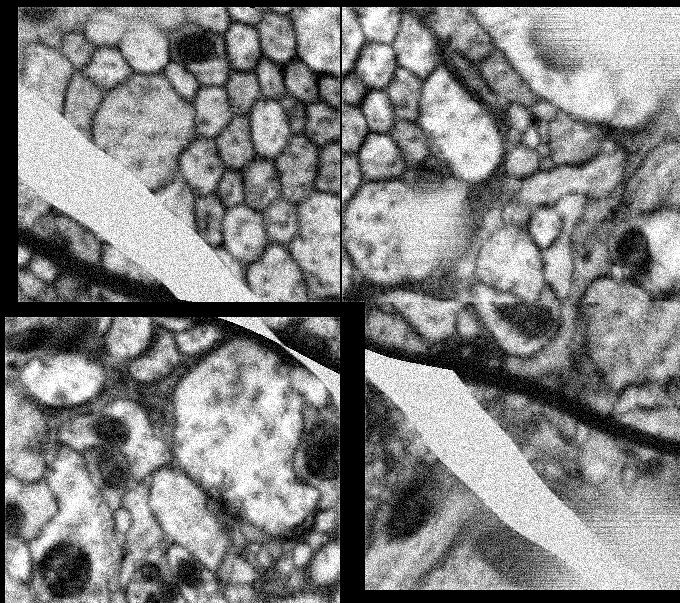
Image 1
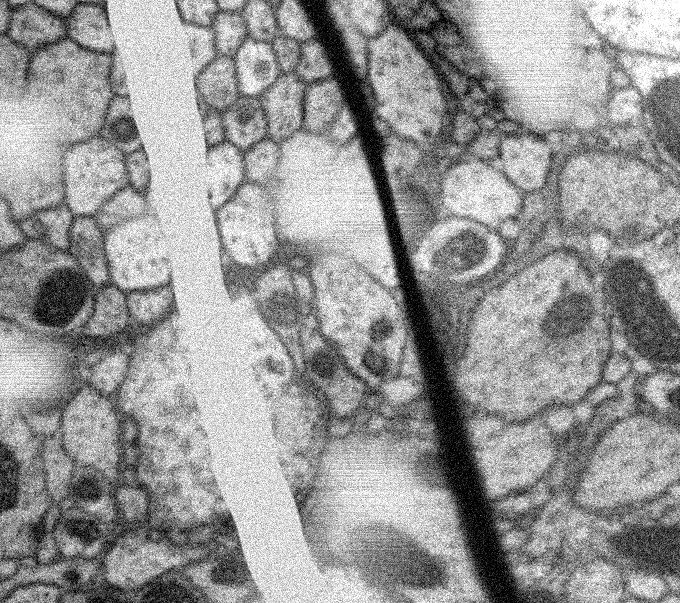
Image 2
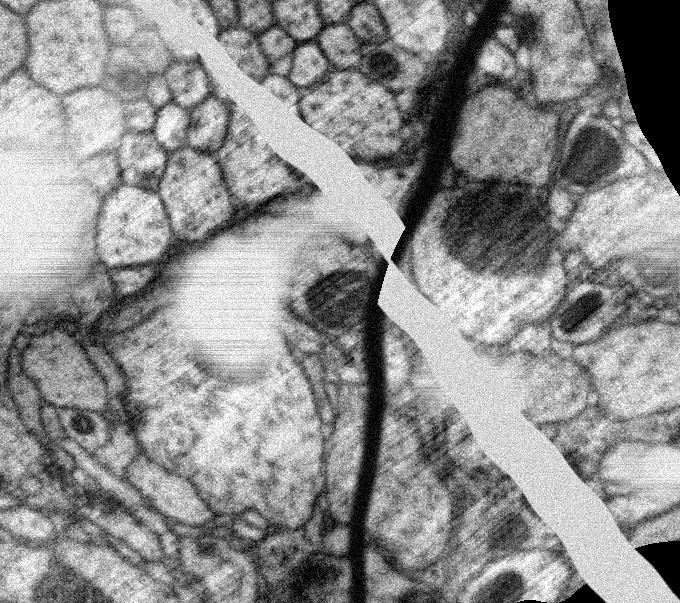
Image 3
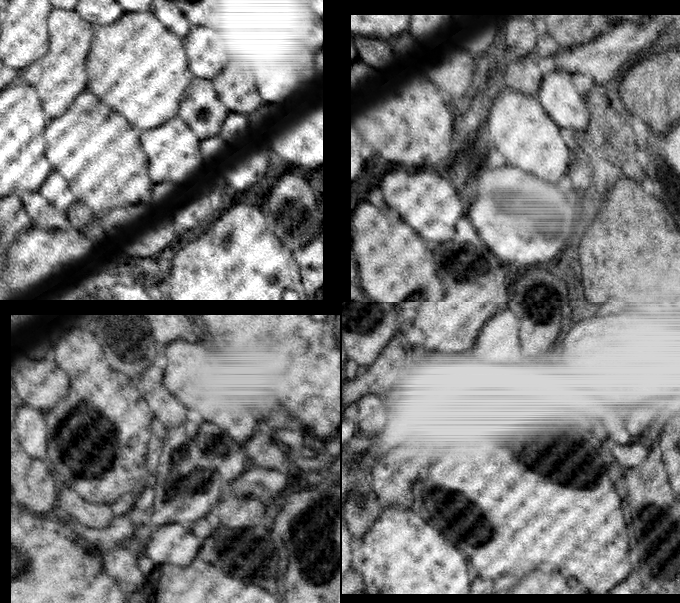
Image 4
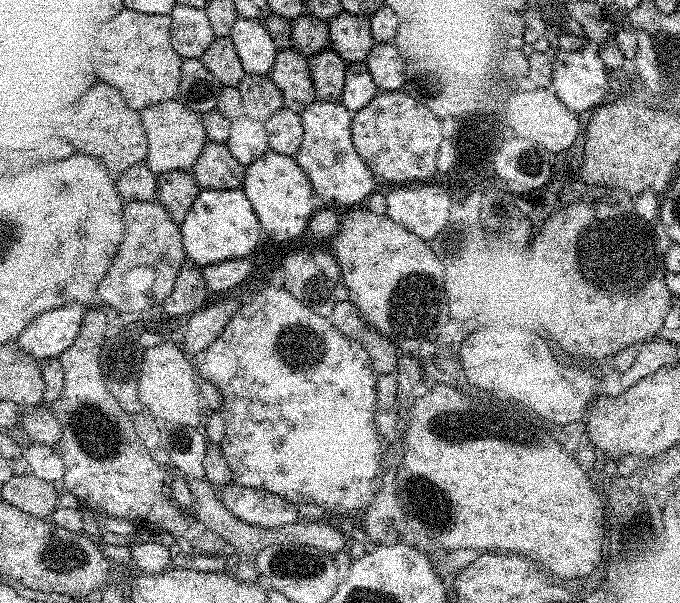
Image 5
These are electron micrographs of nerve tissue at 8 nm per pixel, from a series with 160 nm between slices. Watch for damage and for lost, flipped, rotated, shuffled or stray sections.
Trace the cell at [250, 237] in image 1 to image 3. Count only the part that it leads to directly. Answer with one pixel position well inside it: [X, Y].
[171, 128]

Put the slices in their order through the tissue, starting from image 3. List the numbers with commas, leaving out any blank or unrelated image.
3, 5, 2, 4, 1

